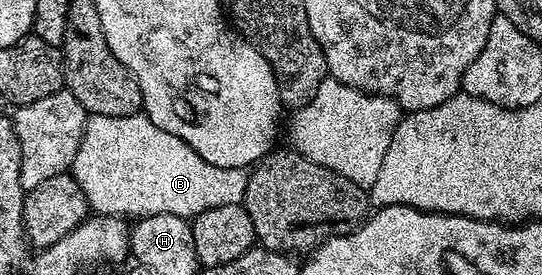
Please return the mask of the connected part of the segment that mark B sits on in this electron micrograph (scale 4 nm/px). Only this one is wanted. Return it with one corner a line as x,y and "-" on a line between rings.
139,113
128,117
90,115
72,174
99,215
175,215
190,221
208,209
242,203
249,172
242,167
208,165
192,145
164,133
160,125
152,125
146,114

